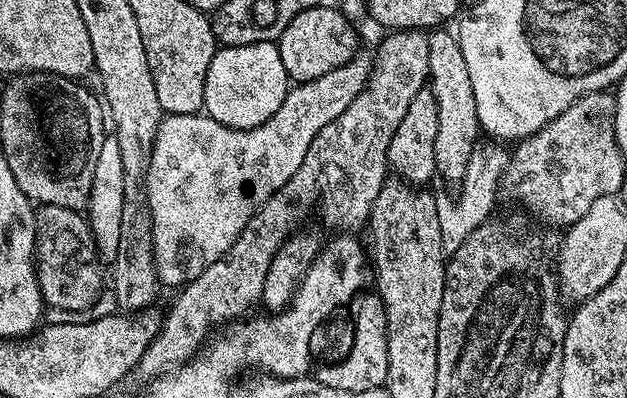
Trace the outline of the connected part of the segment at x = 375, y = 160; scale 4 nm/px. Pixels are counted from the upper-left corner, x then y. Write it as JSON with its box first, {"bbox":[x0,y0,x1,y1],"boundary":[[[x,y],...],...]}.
{"bbox":[136,30,430,380],"boundary":[[[395,30],[385,35],[387,38],[378,46],[378,55],[373,55],[372,65],[370,67],[370,80],[366,83],[366,87],[360,92],[360,96],[356,96],[356,100],[352,100],[352,104],[348,104],[348,108],[344,108],[344,112],[340,112],[340,116],[336,116],[336,120],[332,120],[332,124],[324,124],[324,128],[320,128],[320,132],[316,132],[316,136],[312,140],[312,148],[308,148],[308,156],[304,156],[304,164],[300,164],[300,168],[296,168],[296,176],[292,176],[292,180],[288,180],[288,184],[284,184],[284,188],[280,188],[272,197],[270,197],[260,209],[255,212],[248,220],[248,224],[244,228],[244,232],[240,232],[240,236],[232,244],[232,248],[228,248],[228,252],[224,256],[220,256],[220,260],[216,260],[216,264],[208,264],[208,268],[204,268],[204,272],[200,272],[200,276],[196,276],[196,280],[186,283],[177,291],[178,299],[171,306],[170,311],[165,311],[162,319],[162,327],[158,330],[157,336],[152,340],[152,344],[144,352],[144,356],[138,362],[136,367],[137,377],[146,378],[145,380],[153,380],[163,374],[169,374],[178,369],[180,366],[186,365],[191,358],[195,357],[203,349],[204,343],[208,336],[213,335],[219,328],[225,327],[231,322],[237,322],[245,319],[251,313],[250,309],[256,307],[262,301],[262,293],[264,292],[264,276],[268,276],[268,264],[272,264],[272,260],[276,256],[278,249],[283,246],[286,239],[299,229],[298,226],[310,214],[310,209],[318,202],[318,194],[322,197],[322,218],[328,225],[334,229],[334,232],[354,232],[357,226],[365,227],[370,221],[370,210],[374,207],[376,196],[380,192],[382,185],[388,181],[388,144],[392,144],[392,136],[396,136],[396,128],[400,128],[400,120],[404,120],[404,112],[408,112],[408,104],[412,104],[416,92],[420,92],[427,85],[430,77],[430,69],[428,68],[428,37],[420,30]]]}

